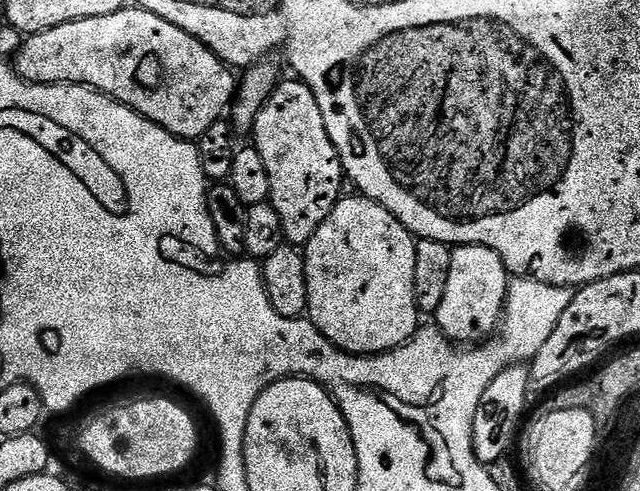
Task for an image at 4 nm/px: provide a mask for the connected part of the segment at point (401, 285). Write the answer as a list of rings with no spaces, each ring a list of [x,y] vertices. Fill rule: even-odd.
[[[342,197],[327,219],[315,231],[304,250],[307,271],[308,320],[335,347],[344,353],[372,355],[389,353],[405,345],[419,328],[415,299],[415,255],[417,241],[412,233],[379,203],[369,197]]]

